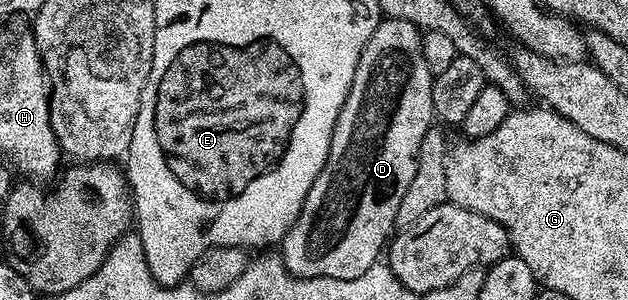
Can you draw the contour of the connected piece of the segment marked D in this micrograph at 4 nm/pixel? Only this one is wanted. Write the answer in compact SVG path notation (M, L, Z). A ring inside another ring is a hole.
M385 17L375 27L371 39L365 45L363 55L359 55L359 67L355 67L355 79L351 83L351 91L339 111L339 119L333 128L329 157L325 160L323 171L319 171L315 183L311 183L311 191L307 191L307 199L303 203L295 223L279 243L281 262L284 263L291 275L296 277L326 277L327 279L359 279L359 275L363 275L363 271L367 271L367 267L378 264L380 257L377 256L380 253L382 256L387 242L394 236L397 216L399 215L399 203L403 203L403 195L407 195L407 187L411 187L411 179L415 179L417 174L417 163L421 160L423 139L427 135L427 131L434 128L435 125L433 111L433 78L435 74L430 69L421 50L422 36L422 30L411 23L407 23L407 19Z

